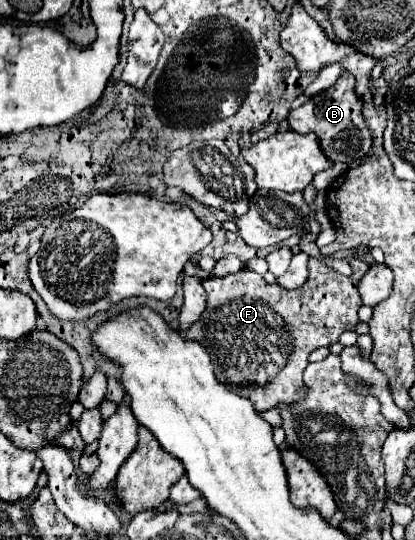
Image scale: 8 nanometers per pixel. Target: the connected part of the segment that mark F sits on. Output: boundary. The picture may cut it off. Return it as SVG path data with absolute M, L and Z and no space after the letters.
M310 259L308 263L308 279L298 289L284 289L280 285L270 285L262 279L262 275L240 269L238 273L226 277L210 277L202 285L208 293L206 313L186 331L186 339L198 341L206 347L208 355L214 363L216 377L228 385L230 391L250 399L256 411L266 411L276 407L278 403L292 403L304 399L304 383L302 371L308 365L308 355L318 347L330 347L338 341L344 331L354 331L358 325L358 309L362 307L362 299L358 295L358 283L370 269L370 263L364 259L350 259L352 275L342 275L336 269L328 267L320 259Z

